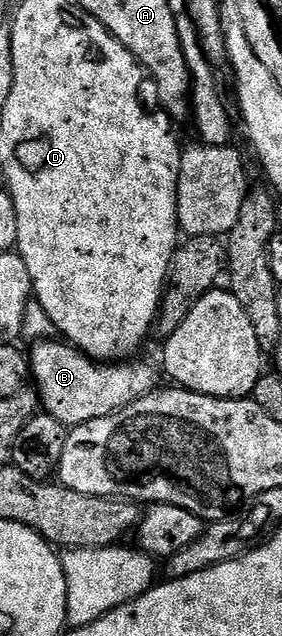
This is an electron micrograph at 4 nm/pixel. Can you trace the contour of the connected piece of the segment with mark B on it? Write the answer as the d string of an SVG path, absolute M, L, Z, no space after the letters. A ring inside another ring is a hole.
M62 339L40 341L31 349L34 350L29 350L28 353L30 375L33 384L36 386L41 408L49 416L55 417L61 425L67 427L83 425L92 419L112 415L117 409L123 409L126 405L139 401L144 395L154 392L156 388L154 369L150 365L130 365L134 363L98 364L91 361L85 353L79 353L73 345Z

